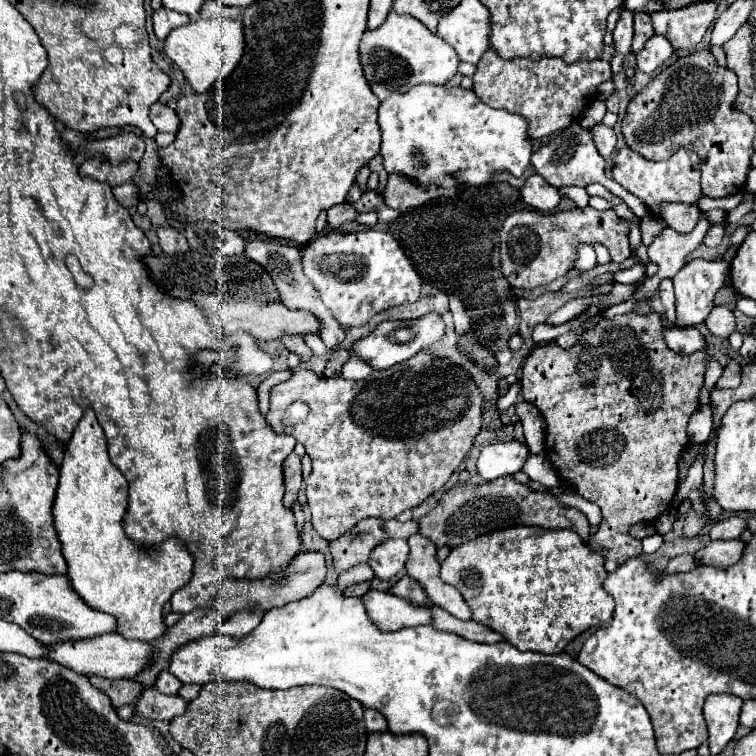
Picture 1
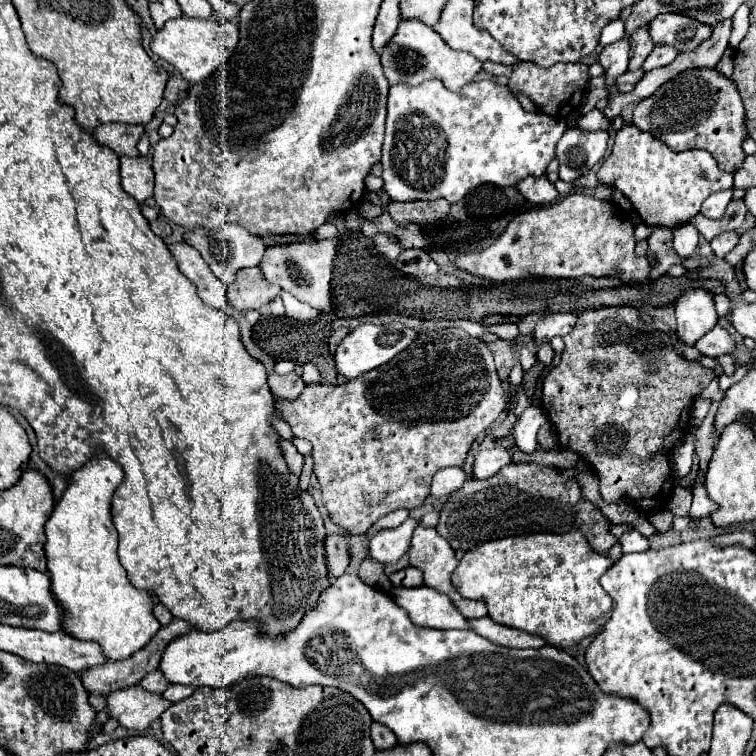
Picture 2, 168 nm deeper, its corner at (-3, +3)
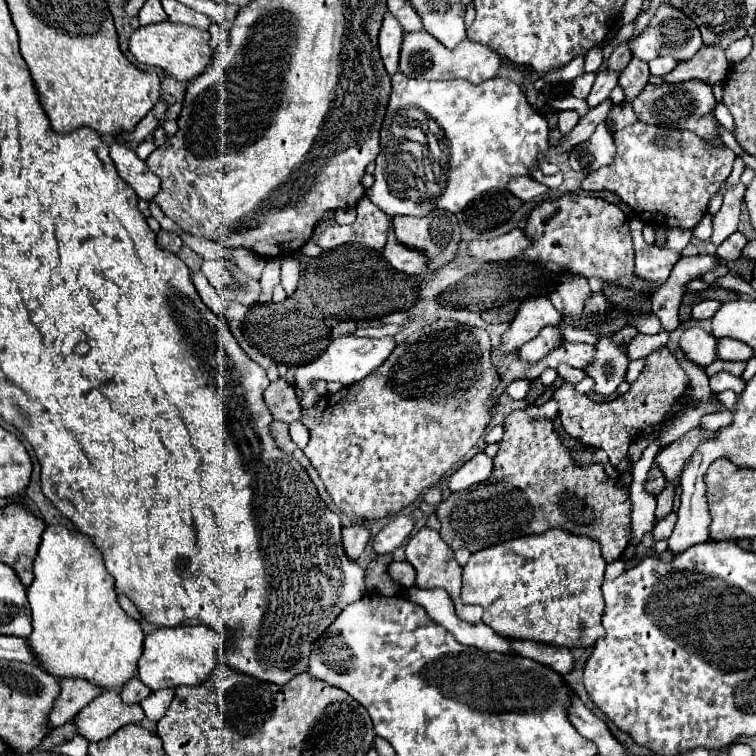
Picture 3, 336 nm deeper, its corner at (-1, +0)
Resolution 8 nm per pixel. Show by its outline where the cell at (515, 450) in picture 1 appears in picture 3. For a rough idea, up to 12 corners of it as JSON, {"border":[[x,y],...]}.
{"border":[[477,453],[449,477],[451,491],[463,491],[485,481],[493,459]]}

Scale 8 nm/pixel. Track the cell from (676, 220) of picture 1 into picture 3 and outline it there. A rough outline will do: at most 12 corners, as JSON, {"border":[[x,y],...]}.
{"border":[[745,185],[729,189],[713,215],[713,245],[737,231]]}

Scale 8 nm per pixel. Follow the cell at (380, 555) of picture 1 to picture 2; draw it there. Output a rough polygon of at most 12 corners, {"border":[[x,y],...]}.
{"border":[[419,520],[377,532],[369,542],[371,558],[397,562],[411,544]]}

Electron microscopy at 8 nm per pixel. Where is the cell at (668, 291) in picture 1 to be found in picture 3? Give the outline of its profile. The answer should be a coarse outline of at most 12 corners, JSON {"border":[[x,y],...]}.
{"border":[[719,371],[709,377],[709,387],[715,393],[745,387],[739,377]]}

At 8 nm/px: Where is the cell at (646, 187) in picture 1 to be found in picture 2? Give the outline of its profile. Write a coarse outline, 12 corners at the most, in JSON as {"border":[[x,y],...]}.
{"border":[[629,124],[597,180],[647,226],[677,228],[731,188],[707,150]]}

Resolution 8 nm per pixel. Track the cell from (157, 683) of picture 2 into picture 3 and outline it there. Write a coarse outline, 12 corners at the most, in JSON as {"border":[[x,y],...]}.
{"border":[[137,679],[121,689],[121,699],[125,703],[141,703],[151,689]]}

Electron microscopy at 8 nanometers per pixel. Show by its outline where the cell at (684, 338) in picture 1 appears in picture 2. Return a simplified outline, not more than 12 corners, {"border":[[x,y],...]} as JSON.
{"border":[[717,324],[695,348],[715,358],[731,354],[735,340]]}

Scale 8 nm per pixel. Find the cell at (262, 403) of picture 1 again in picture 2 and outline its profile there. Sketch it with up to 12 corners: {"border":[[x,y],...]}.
{"border":[[295,372],[269,376],[275,396],[297,398],[305,388]]}

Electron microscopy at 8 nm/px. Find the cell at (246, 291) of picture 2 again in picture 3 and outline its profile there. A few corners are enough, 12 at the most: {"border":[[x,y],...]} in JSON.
{"border":[[251,249],[225,253],[253,279],[261,279],[265,259]]}

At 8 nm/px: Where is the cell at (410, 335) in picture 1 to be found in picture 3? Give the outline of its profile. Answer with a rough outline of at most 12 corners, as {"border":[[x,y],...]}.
{"border":[[341,337],[315,363],[295,369],[305,397],[311,381],[353,385],[371,375],[395,349],[393,337]]}

